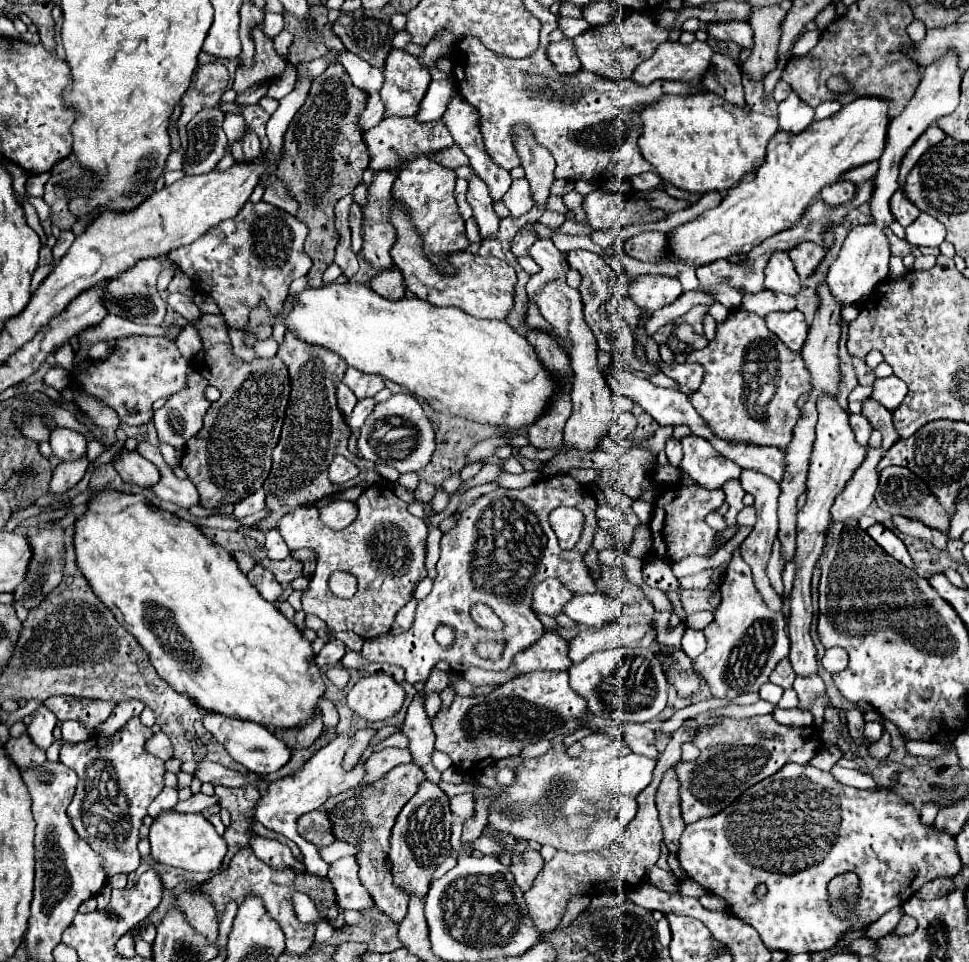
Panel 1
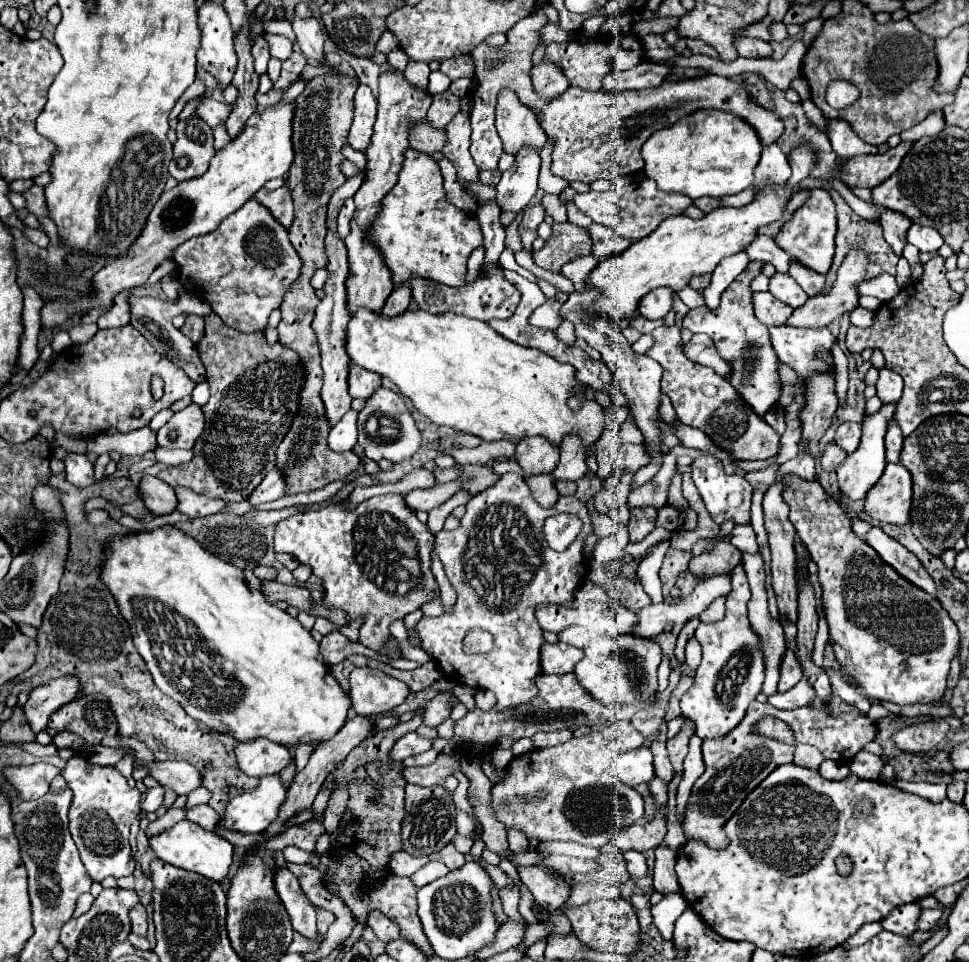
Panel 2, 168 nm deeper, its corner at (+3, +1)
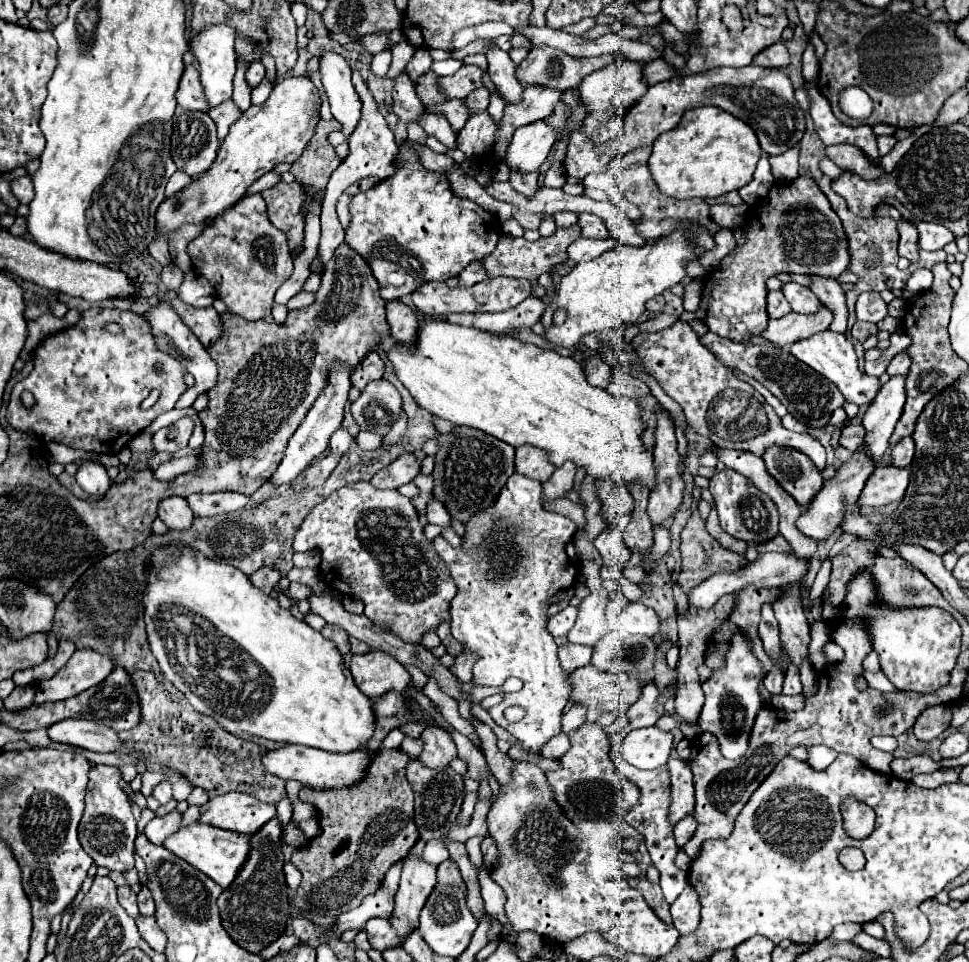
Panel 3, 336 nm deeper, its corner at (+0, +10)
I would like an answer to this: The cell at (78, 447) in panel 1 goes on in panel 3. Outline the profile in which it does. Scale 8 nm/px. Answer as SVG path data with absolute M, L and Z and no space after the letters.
M98 462L80 464L74 478L82 486L82 490L92 494L92 496L102 496L112 486L112 480L106 474L106 468L102 464L98 464Z

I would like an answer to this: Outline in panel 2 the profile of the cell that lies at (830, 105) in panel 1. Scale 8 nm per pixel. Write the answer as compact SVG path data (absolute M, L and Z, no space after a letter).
M829 121L829 141L833 145L833 151L839 157L853 157L853 155L867 155L877 153L877 147L867 145L863 139L853 135L853 129L847 127L843 121Z

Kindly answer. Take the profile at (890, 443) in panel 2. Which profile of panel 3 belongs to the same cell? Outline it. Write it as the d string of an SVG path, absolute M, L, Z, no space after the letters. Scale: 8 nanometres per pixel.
M910 436L902 438L900 442L896 442L896 446L892 448L892 454L890 454L894 466L900 466L900 468L910 466L912 456L914 456L914 440Z

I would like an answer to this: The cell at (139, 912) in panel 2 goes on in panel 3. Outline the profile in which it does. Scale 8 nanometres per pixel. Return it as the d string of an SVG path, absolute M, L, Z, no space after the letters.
M120 886L118 888L118 902L122 904L122 908L132 916L138 918L140 910L138 910L138 896L130 886Z

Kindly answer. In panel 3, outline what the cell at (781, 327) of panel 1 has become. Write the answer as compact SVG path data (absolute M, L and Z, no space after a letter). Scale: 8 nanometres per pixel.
M824 330L820 334L814 334L812 338L804 338L800 342L794 342L792 346L788 346L788 350L790 350L790 354L794 354L794 358L798 358L800 362L806 362L806 366L810 366L818 374L822 374L830 382L834 382L848 402L854 402L858 406L870 404L872 398L876 396L876 392L880 390L878 378L864 380L864 374L860 374L858 362L856 362L856 354L854 354L854 346L844 334L836 334L832 330Z

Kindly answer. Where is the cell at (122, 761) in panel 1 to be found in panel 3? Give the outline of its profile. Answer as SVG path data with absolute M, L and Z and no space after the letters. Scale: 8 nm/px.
M98 764L88 772L88 790L86 790L86 808L78 826L78 836L82 848L94 858L96 866L108 870L126 872L134 868L134 840L136 840L136 820L132 816L130 796L122 790L122 774L114 766Z

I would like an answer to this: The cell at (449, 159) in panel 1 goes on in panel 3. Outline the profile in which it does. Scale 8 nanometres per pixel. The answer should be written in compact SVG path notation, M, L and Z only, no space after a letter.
M400 74L396 78L396 86L394 86L394 112L396 116L408 124L408 122L420 122L420 118L424 116L424 104L416 94L414 82L406 76Z

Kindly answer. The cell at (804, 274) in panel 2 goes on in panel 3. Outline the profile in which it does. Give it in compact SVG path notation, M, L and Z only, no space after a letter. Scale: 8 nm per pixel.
M808 276L810 278L810 290L824 302L832 312L834 320L830 324L830 330L836 332L846 332L846 320L848 320L848 308L846 308L846 298L844 290L834 278L824 278L824 276Z

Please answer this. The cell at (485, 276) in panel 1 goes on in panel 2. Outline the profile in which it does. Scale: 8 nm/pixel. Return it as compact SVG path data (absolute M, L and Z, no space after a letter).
M498 264L489 267L489 275L479 275L475 283L463 285L463 287L445 287L441 283L433 283L429 279L413 279L413 283L409 283L409 287L411 287L413 299L419 309L433 313L433 315L453 311L457 315L465 315L465 317L477 319L477 321L509 319L521 301L521 293L509 281L505 281L503 269Z

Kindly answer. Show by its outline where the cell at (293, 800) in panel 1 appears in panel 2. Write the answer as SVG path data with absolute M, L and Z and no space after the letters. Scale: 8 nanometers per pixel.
M279 775L263 777L255 791L237 795L229 801L219 827L239 833L261 833L277 819L285 795L287 789Z

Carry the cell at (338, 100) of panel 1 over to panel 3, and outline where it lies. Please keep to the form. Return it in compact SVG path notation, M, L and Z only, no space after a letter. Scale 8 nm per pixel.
M322 120L316 124L316 132L310 138L304 154L292 164L290 172L294 174L296 182L302 184L306 192L306 200L302 204L304 214L310 210L316 196L324 196L326 184L330 180L330 174L340 166L340 158L334 152L334 146L328 142L328 134L340 130L340 124L332 120Z

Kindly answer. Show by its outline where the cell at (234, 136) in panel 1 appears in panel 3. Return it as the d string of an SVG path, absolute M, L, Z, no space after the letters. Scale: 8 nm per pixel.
M186 66L176 92L176 100L184 110L208 112L208 102L204 102L204 86L200 86L200 72L194 66Z

